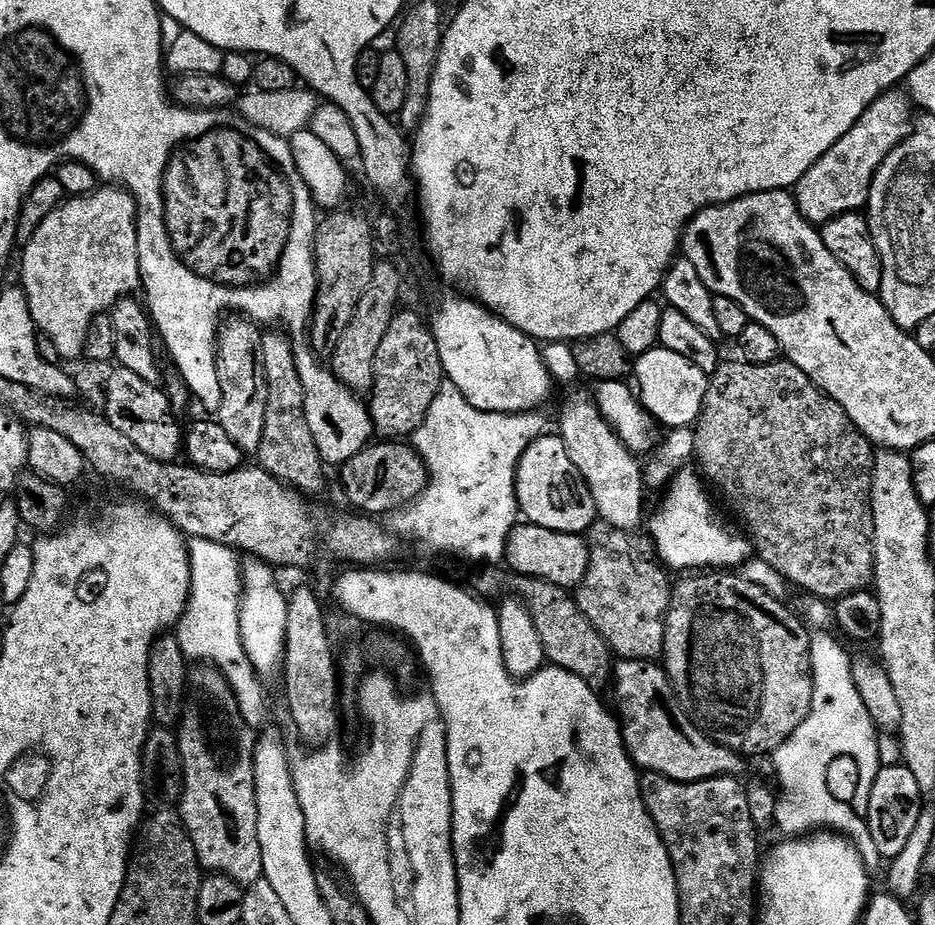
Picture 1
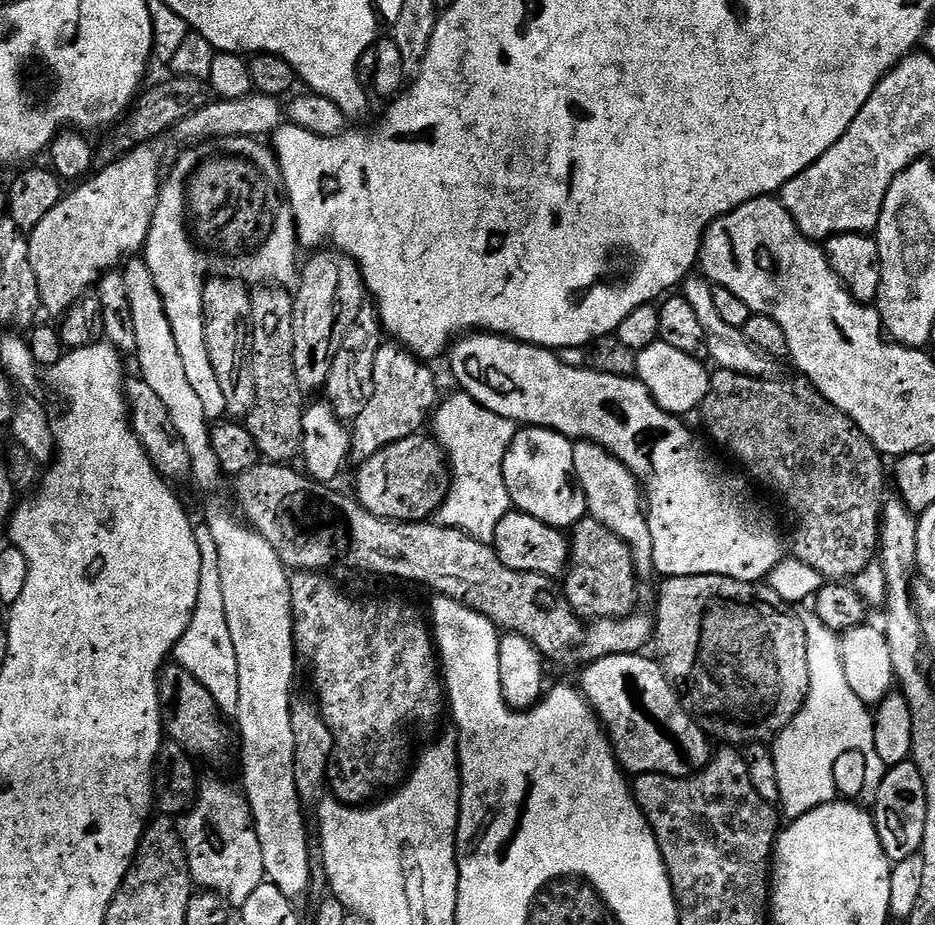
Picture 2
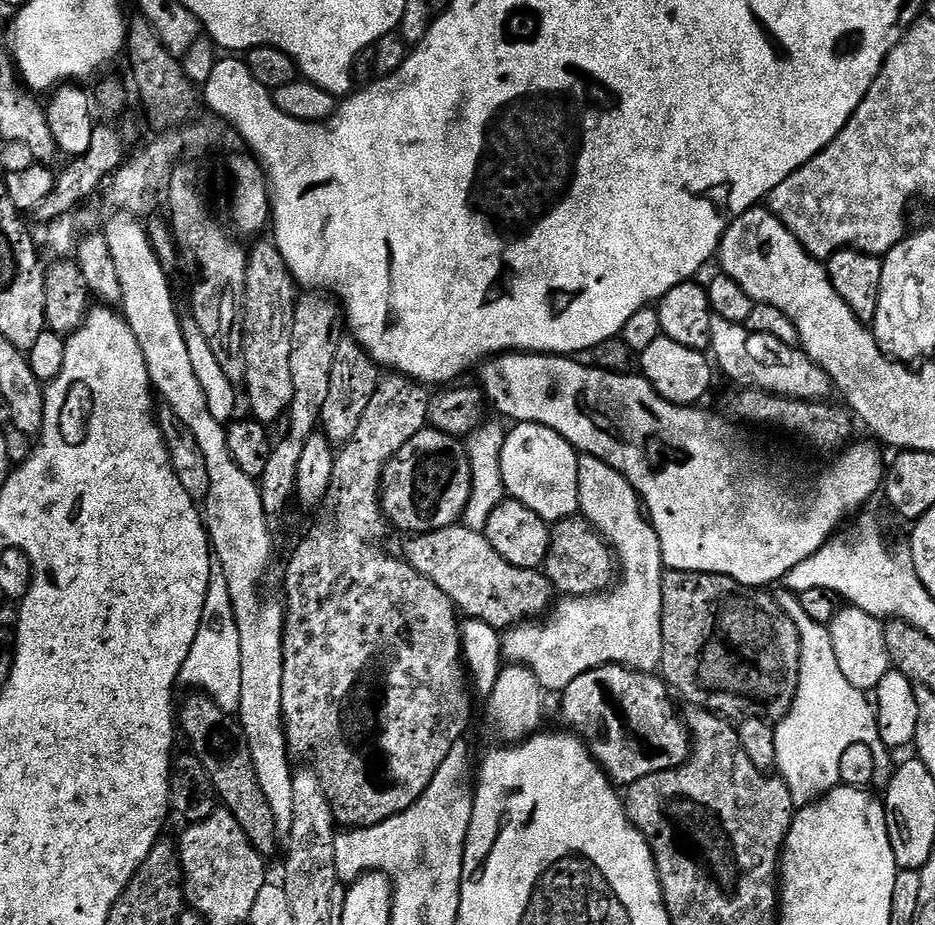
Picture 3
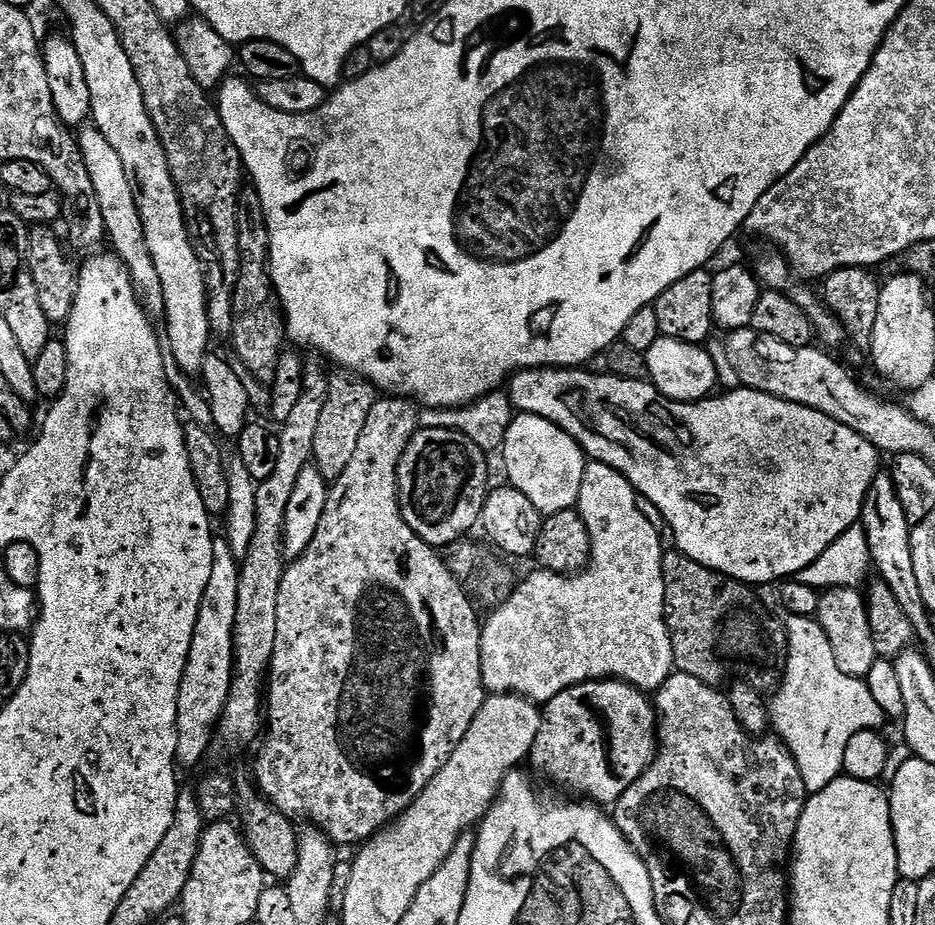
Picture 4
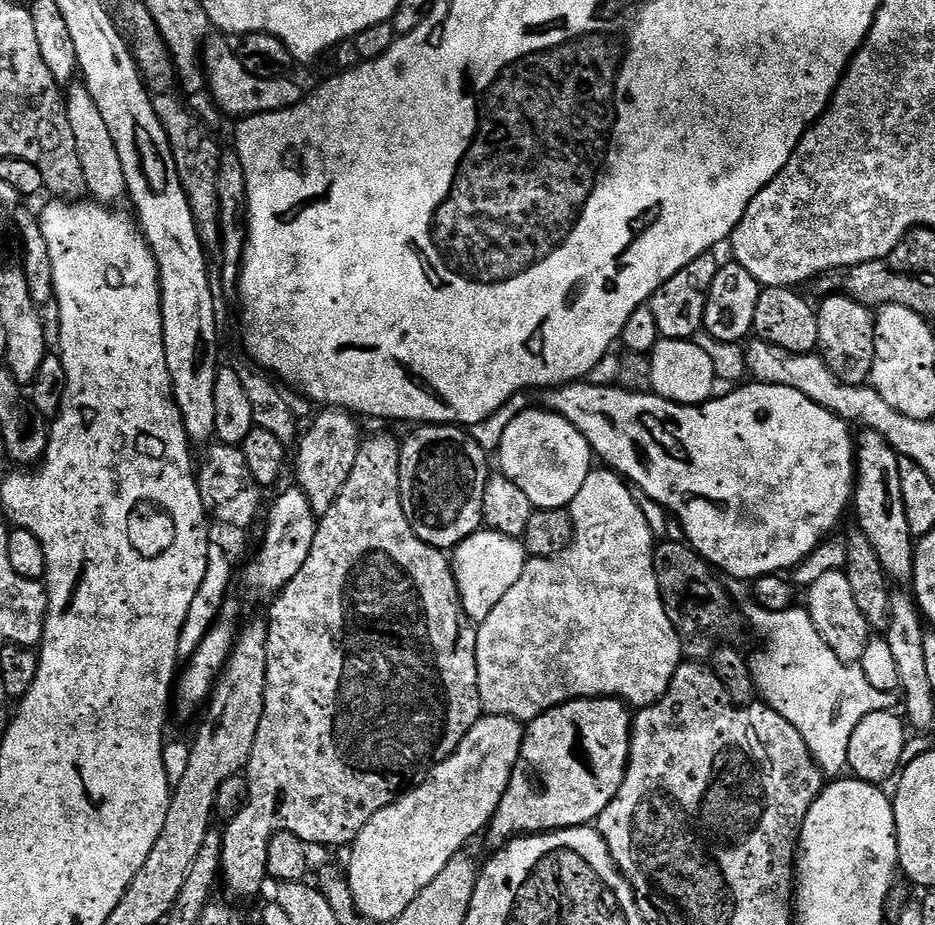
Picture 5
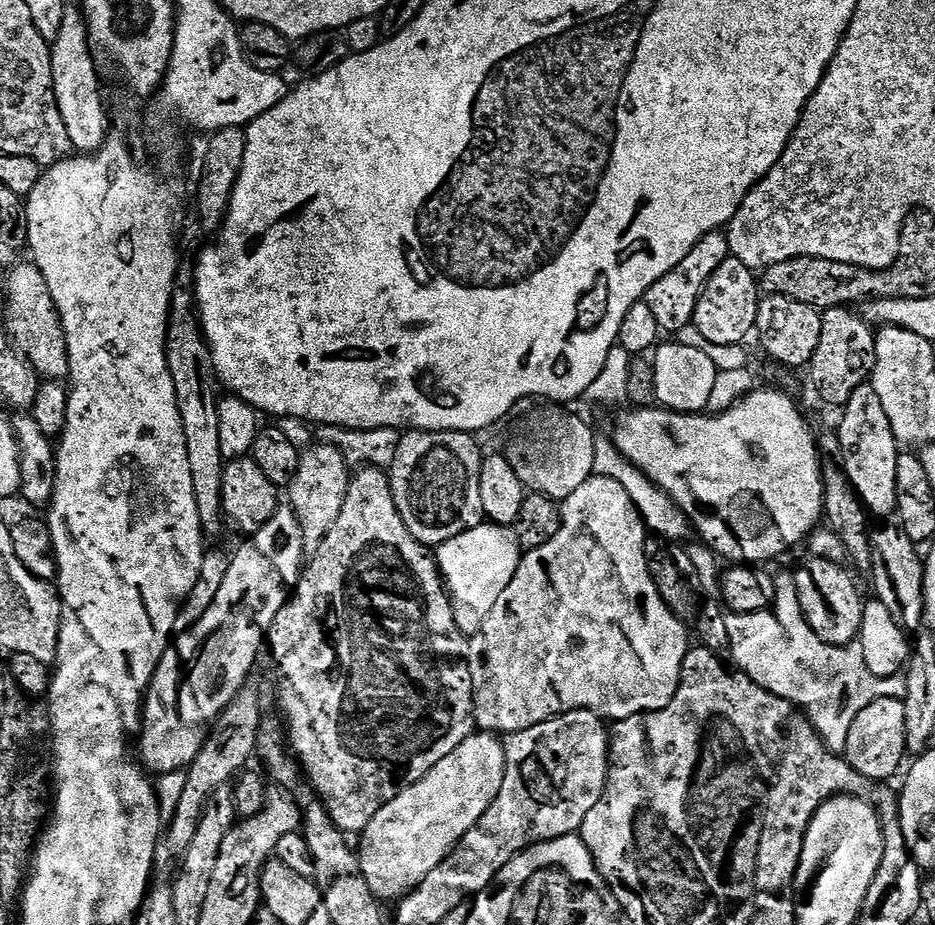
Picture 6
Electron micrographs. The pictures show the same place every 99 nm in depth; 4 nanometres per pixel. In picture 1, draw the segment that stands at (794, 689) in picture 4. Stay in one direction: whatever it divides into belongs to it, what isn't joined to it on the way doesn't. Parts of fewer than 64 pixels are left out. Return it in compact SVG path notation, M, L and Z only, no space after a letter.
M818 635L812 636L812 685L815 690L811 712L796 733L772 754L778 778L788 791L788 797L784 796L777 806L776 824L788 838L800 838L813 830L831 830L847 836L857 848L864 850L872 844L867 819L861 813L859 816L851 803L838 799L830 790L829 767L842 756L863 761L864 746L860 738L875 739L878 730L855 685L850 660L840 656L839 642L823 640Z

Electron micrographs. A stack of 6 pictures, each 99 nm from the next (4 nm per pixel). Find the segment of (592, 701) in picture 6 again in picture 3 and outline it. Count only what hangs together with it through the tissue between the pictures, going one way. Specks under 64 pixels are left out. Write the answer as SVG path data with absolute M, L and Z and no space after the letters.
M581 455L578 462L580 512L596 527L618 561L618 579L612 587L595 596L565 596L555 601L546 618L507 629L502 636L502 656L509 665L529 668L544 690L563 693L574 678L607 664L621 664L636 672L655 673L662 662L662 582L665 567L662 546L652 522L642 511L642 501L630 482L618 470L593 456Z

